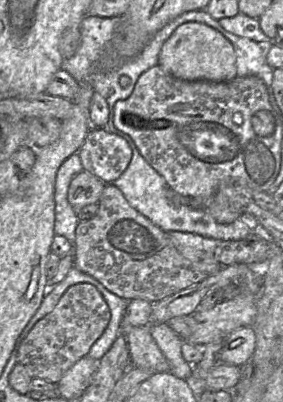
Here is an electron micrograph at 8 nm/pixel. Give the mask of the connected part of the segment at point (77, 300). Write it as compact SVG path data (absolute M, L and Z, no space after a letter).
M77 284L67 290L55 309L39 321L22 341L18 364L23 365L33 379L57 385L71 367L89 354L110 319L111 312L102 294L91 284Z

